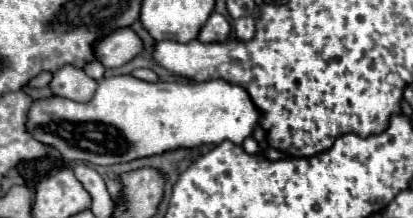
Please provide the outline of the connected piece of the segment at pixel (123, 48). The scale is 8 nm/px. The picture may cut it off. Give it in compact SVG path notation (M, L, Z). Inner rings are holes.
M121 28L111 36L105 36L95 44L95 58L105 64L105 68L119 68L131 62L143 52L143 40L131 28Z

